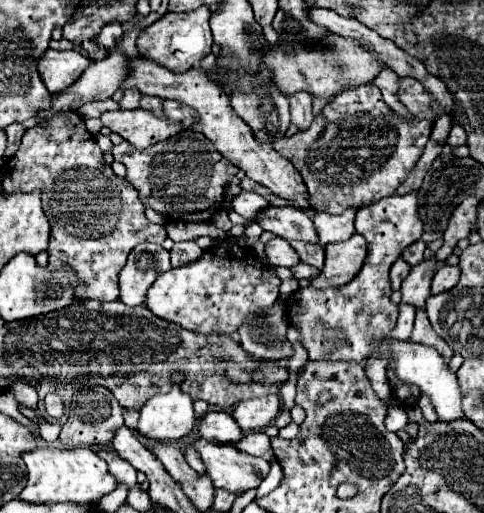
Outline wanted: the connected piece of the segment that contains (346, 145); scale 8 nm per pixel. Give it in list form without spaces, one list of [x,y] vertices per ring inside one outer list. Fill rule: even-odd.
[[[363,84],[357,88],[347,88],[335,96],[325,108],[313,116],[313,124],[307,130],[299,130],[295,136],[275,138],[273,148],[293,162],[293,166],[303,176],[303,182],[309,190],[309,204],[317,212],[341,214],[347,206],[367,206],[367,202],[377,202],[387,194],[395,194],[397,186],[407,178],[411,166],[419,160],[429,134],[431,134],[431,120],[419,120],[411,116],[405,120],[397,112],[393,112],[381,98],[381,90],[371,84]]]

